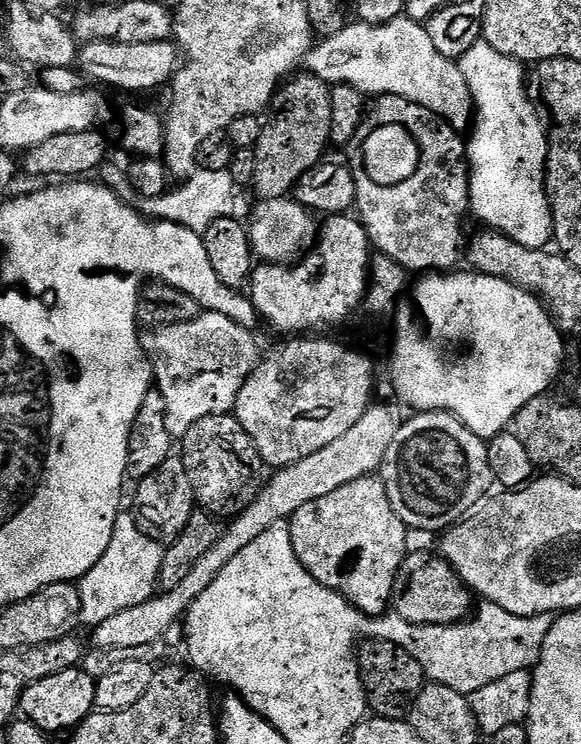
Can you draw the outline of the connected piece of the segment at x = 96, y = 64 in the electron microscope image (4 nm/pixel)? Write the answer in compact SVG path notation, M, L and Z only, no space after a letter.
M93 40L78 52L78 68L85 77L93 76L106 84L132 92L148 91L159 84L167 85L182 63L182 52L172 40L120 44L116 40Z

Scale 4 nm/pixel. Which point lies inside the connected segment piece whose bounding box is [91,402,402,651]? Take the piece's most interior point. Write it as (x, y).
(359, 453)

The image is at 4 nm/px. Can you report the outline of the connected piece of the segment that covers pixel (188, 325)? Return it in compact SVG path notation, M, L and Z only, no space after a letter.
M201 311L190 322L165 324L143 337L142 343L154 373L158 390L168 403L168 429L177 437L183 438L196 422L211 415L226 415L235 409L242 394L244 384L252 377L252 371L258 363L256 340L253 333L240 324L234 323L217 312Z

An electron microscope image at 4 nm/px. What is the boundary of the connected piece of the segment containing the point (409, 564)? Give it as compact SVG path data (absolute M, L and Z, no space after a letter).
M409 551L396 577L394 612L406 622L418 626L450 626L471 617L474 612L474 593L460 575L450 567L448 561L439 554Z

